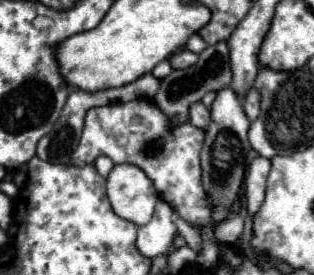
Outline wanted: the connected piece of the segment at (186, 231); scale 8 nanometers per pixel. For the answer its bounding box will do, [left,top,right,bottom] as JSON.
[172,209,202,254]

